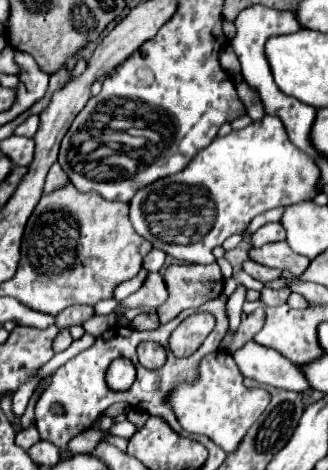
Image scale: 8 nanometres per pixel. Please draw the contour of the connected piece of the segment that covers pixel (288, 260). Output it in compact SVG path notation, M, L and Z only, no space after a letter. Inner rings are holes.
M276 242L276 244L268 244L262 248L250 248L248 256L256 262L260 262L262 266L268 268L278 268L278 270L286 270L292 272L294 276L300 276L306 266L310 264L308 258L292 252L292 248L288 248L286 242Z

